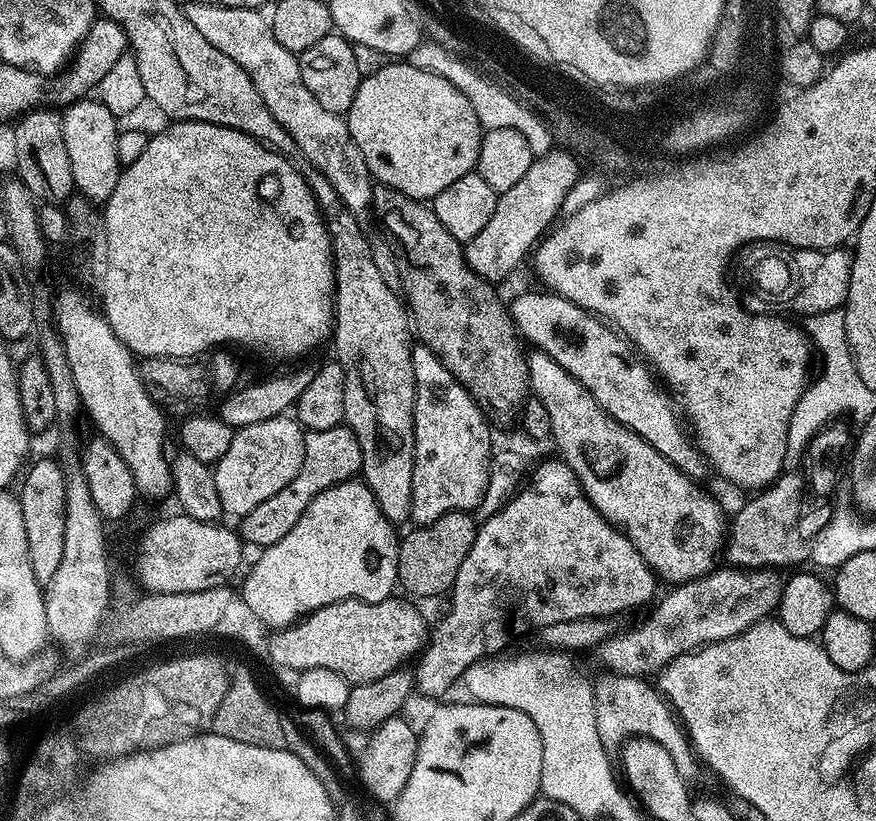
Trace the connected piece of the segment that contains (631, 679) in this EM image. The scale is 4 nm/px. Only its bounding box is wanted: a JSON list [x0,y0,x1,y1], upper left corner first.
[595,674,698,777]

